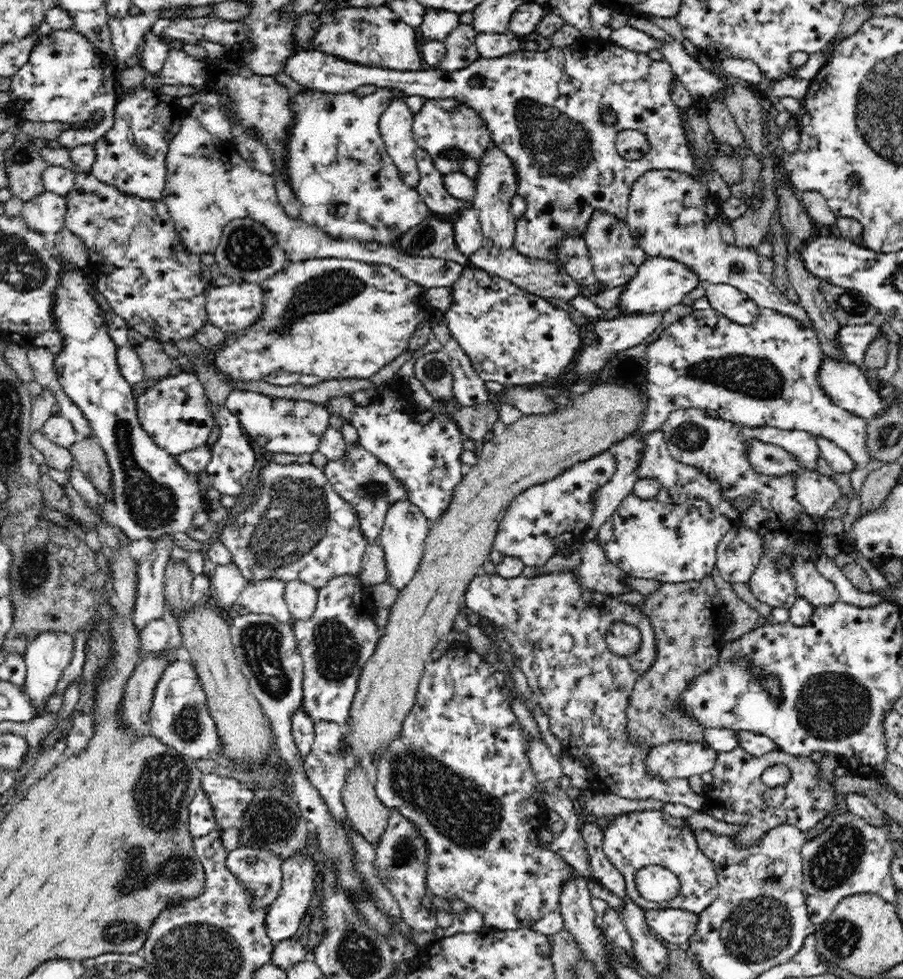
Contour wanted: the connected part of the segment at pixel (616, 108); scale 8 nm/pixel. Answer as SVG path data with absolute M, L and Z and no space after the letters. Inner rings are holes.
M600 36L596 37L585 37L580 40L580 43L575 43L573 46L564 46L564 48L554 48L540 52L540 51L528 51L528 50L516 50L512 54L506 54L502 58L482 58L479 56L476 60L472 61L466 68L460 68L454 70L454 72L448 72L438 68L424 68L417 71L391 71L386 68L374 68L370 65L356 64L353 61L342 60L341 57L332 56L329 53L322 52L320 49L312 51L302 50L297 51L293 55L290 55L288 60L285 62L285 66L282 67L284 74L290 76L302 84L305 89L311 89L322 93L342 94L353 92L364 84L374 84L377 88L384 87L387 89L396 89L398 92L405 94L406 96L420 96L421 98L430 99L454 99L460 100L460 103L466 105L469 109L477 112L477 114L486 122L487 128L491 133L493 142L498 148L502 148L502 152L510 158L510 161L514 162L514 167L518 169L517 175L517 191L516 196L523 198L526 201L526 212L521 219L517 219L515 226L515 240L513 247L521 252L524 256L537 257L540 260L553 261L560 265L558 257L556 257L556 251L554 248L558 246L559 241L562 241L567 235L570 237L585 237L585 233L588 227L588 220L592 218L594 212L603 210L609 212L614 216L617 216L620 220L626 220L628 198L630 198L630 186L642 176L646 171L649 170L674 170L680 173L693 174L696 170L696 160L692 156L692 148L688 145L686 140L686 134L684 134L684 128L682 128L682 122L684 122L685 114L680 114L680 109L676 107L676 104L672 101L673 88L672 82L676 77L672 70L672 65L668 61L657 61L652 60L647 53L640 51L634 51L623 46L616 44L612 39L604 39ZM610 109L616 115L616 124L609 126L603 122L603 111ZM625 130L634 130L640 132L643 136L646 136L646 140L650 145L648 152L644 156L640 157L639 160L628 161L627 159L621 158L617 152L615 145L615 139L617 135Z

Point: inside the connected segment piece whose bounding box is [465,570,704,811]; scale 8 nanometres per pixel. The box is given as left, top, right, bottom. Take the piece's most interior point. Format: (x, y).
(560, 641)

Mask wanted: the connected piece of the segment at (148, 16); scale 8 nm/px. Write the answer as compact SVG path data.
M162 10L144 12L133 12L128 16L116 18L109 16L108 26L112 33L112 45L114 45L115 56L120 60L128 60L136 56L140 50L145 34L152 25L160 18Z

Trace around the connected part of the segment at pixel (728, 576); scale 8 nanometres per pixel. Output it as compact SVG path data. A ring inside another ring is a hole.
M739 523L731 528L716 548L716 569L729 584L749 584L764 558L764 536Z

